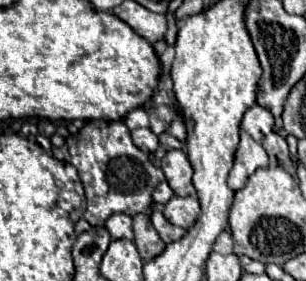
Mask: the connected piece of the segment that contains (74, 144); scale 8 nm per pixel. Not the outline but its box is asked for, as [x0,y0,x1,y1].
[53,121,165,225]

